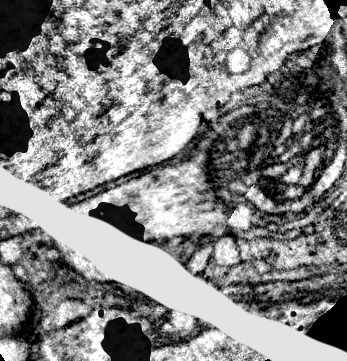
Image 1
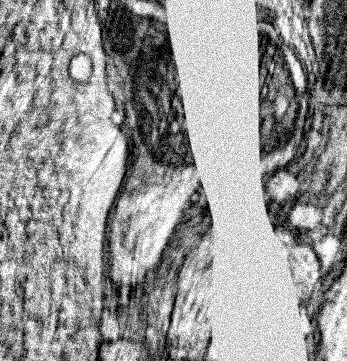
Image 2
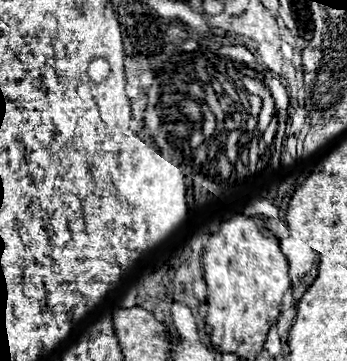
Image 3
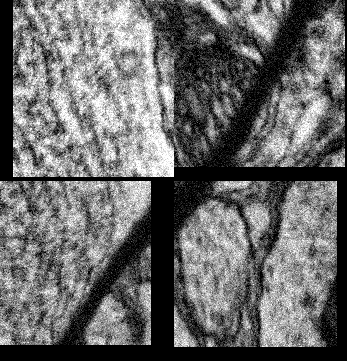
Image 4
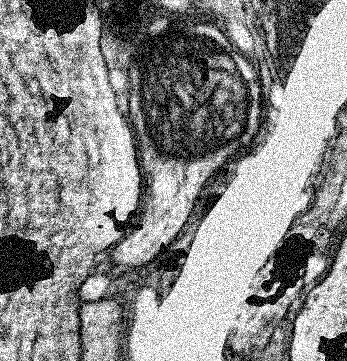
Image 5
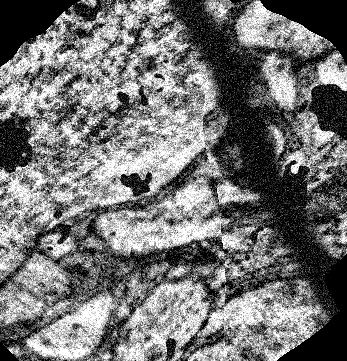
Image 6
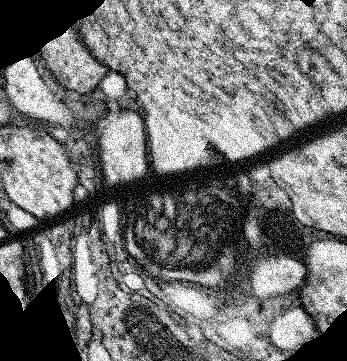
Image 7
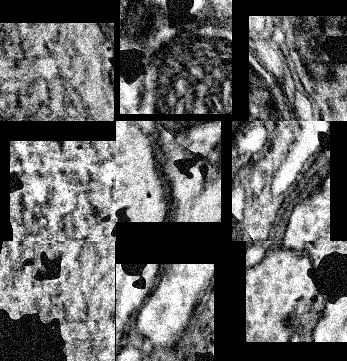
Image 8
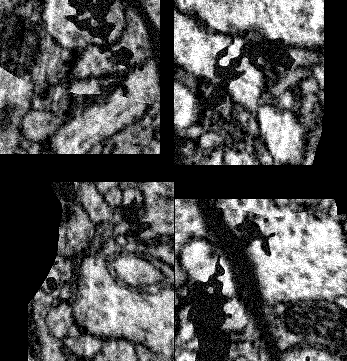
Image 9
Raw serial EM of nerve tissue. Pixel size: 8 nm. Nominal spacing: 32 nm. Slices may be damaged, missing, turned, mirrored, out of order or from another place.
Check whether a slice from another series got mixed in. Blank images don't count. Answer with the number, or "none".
9

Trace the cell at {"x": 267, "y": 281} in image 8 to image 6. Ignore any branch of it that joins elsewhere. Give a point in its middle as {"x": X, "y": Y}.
{"x": 165, "y": 323}

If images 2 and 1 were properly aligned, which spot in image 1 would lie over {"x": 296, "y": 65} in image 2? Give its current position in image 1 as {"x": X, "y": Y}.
{"x": 334, "y": 173}

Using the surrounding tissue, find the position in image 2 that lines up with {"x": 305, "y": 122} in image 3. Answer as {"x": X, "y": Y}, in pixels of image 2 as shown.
{"x": 329, "y": 97}

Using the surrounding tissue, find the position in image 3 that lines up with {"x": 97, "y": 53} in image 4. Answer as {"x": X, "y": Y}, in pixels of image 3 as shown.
{"x": 67, "y": 56}

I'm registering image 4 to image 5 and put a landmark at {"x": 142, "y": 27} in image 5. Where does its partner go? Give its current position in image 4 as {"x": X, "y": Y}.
{"x": 190, "y": 38}

